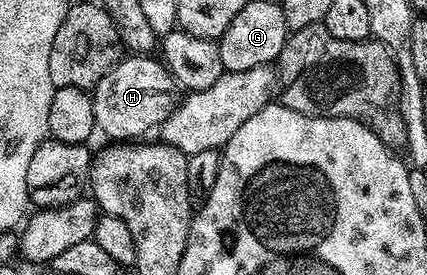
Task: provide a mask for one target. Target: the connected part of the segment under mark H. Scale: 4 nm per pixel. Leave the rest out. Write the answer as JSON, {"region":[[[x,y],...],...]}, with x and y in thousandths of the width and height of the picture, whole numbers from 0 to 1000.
{"region":[[[297,207],[307,215],[281,211],[269,233],[260,258],[251,273],[237,280],[232,302],[218,320],[218,411],[222,415],[222,458],[234,480],[244,476],[260,505],[311,505],[302,513],[316,513],[323,491],[335,491],[342,476],[361,480],[370,465],[375,447],[389,440],[400,422],[400,407],[410,400],[415,385],[415,305],[407,287],[400,284],[400,269],[391,258],[389,244],[382,240],[379,225],[363,207]]]}

